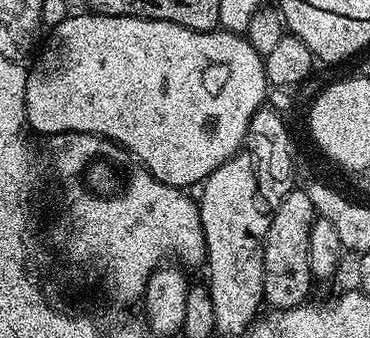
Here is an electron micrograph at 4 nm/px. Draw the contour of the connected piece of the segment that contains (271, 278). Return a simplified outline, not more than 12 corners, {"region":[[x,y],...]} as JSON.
{"region":[[293,187],[264,240],[264,299],[273,310],[309,300],[307,188]]}

